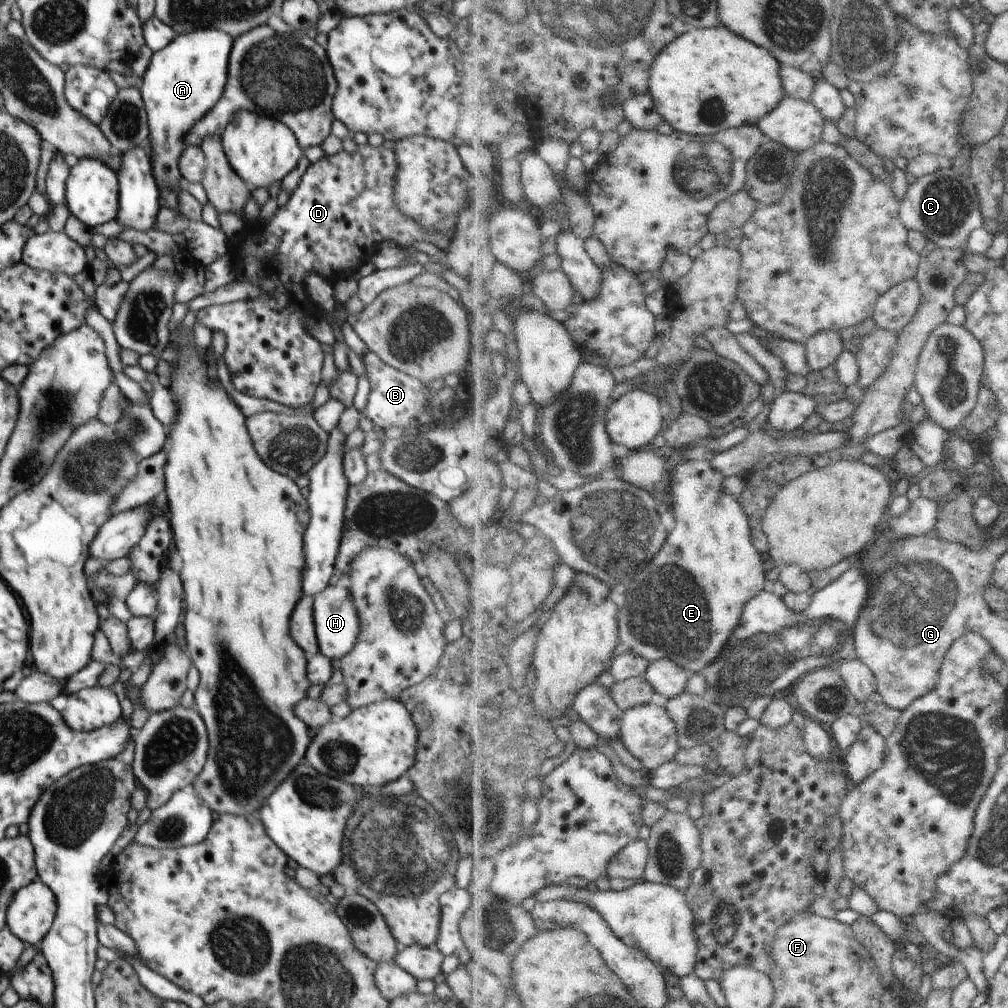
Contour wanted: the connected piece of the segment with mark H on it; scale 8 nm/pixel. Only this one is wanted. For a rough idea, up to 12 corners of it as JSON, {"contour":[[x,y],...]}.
{"contour":[[348,585],[313,597],[319,652],[349,654],[359,621]]}

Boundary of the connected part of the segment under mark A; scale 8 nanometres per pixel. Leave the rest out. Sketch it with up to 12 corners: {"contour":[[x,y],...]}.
{"contour":[[180,33],[138,88],[165,206],[183,137],[222,97],[233,39]]}

